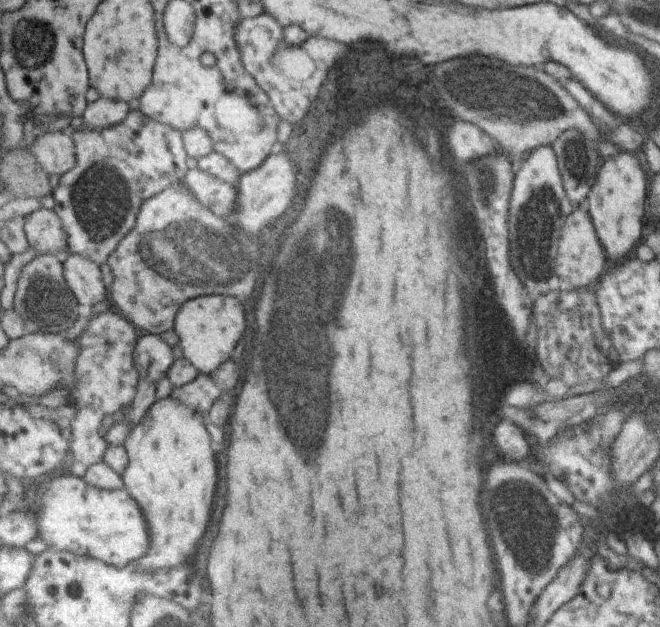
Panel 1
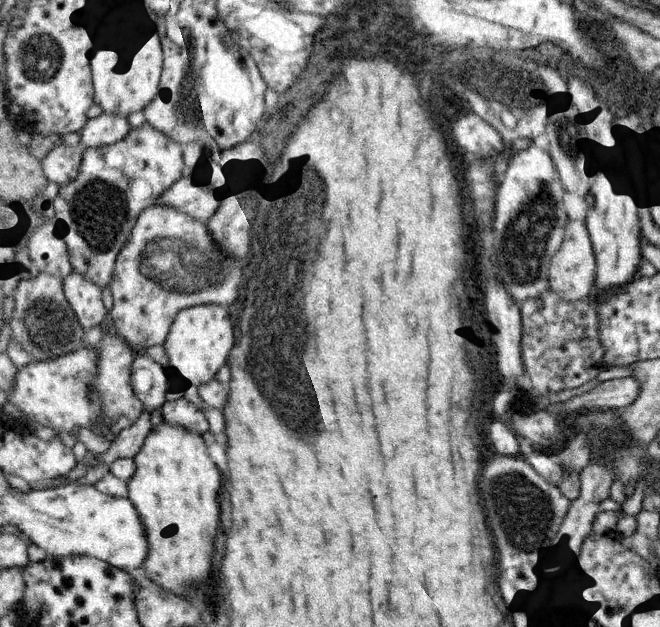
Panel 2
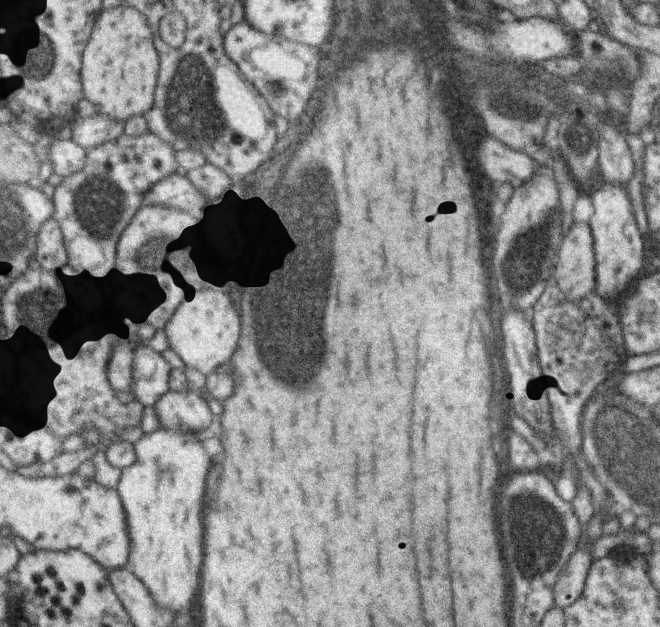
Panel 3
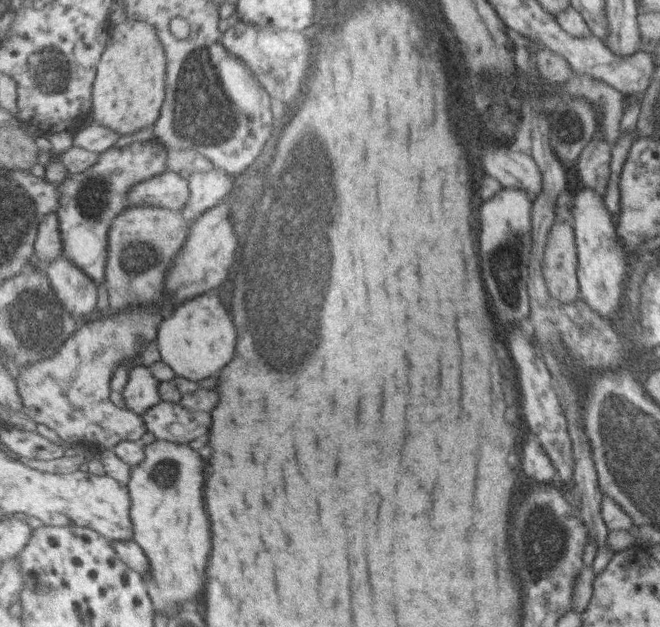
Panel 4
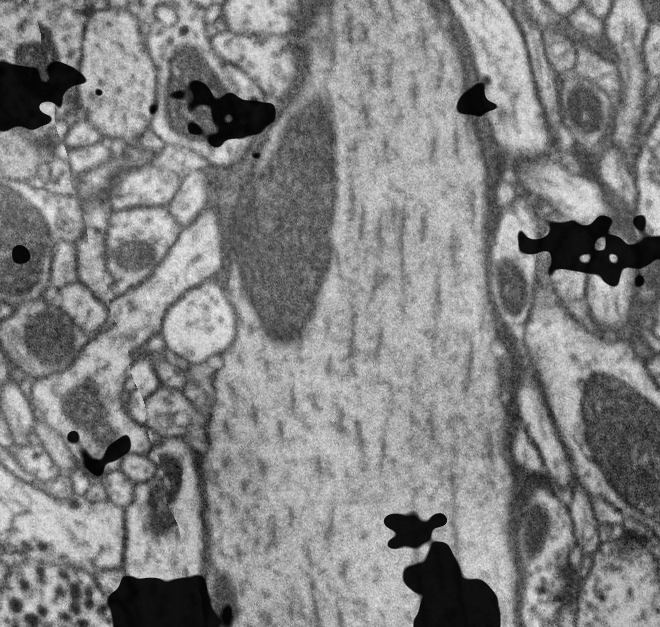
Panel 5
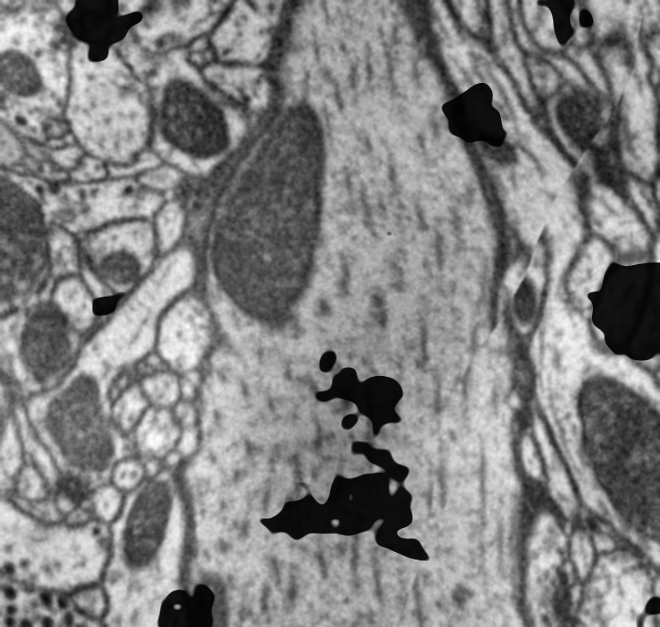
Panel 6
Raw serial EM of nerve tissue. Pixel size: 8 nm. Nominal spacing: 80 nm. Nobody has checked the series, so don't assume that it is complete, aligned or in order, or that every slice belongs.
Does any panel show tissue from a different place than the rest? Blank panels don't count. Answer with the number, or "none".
none

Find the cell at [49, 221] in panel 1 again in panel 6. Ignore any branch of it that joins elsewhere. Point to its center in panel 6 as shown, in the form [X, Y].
[66, 249]

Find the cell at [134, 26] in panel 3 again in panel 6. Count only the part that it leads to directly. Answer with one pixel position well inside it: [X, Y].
[111, 117]

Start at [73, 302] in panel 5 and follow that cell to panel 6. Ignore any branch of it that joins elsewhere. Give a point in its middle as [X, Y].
[72, 297]

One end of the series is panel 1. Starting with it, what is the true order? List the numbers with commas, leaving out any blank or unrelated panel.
1, 2, 3, 4, 5, 6

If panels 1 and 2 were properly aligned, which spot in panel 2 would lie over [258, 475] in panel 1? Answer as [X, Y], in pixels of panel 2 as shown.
[263, 480]

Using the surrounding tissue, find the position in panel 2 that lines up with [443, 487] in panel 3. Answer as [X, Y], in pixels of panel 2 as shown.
[435, 472]

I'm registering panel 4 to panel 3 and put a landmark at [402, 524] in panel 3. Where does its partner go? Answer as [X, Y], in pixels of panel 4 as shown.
[399, 526]

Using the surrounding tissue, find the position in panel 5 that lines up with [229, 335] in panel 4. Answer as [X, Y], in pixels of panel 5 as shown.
[231, 317]

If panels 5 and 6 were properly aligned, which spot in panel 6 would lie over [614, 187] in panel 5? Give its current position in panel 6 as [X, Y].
[630, 191]

